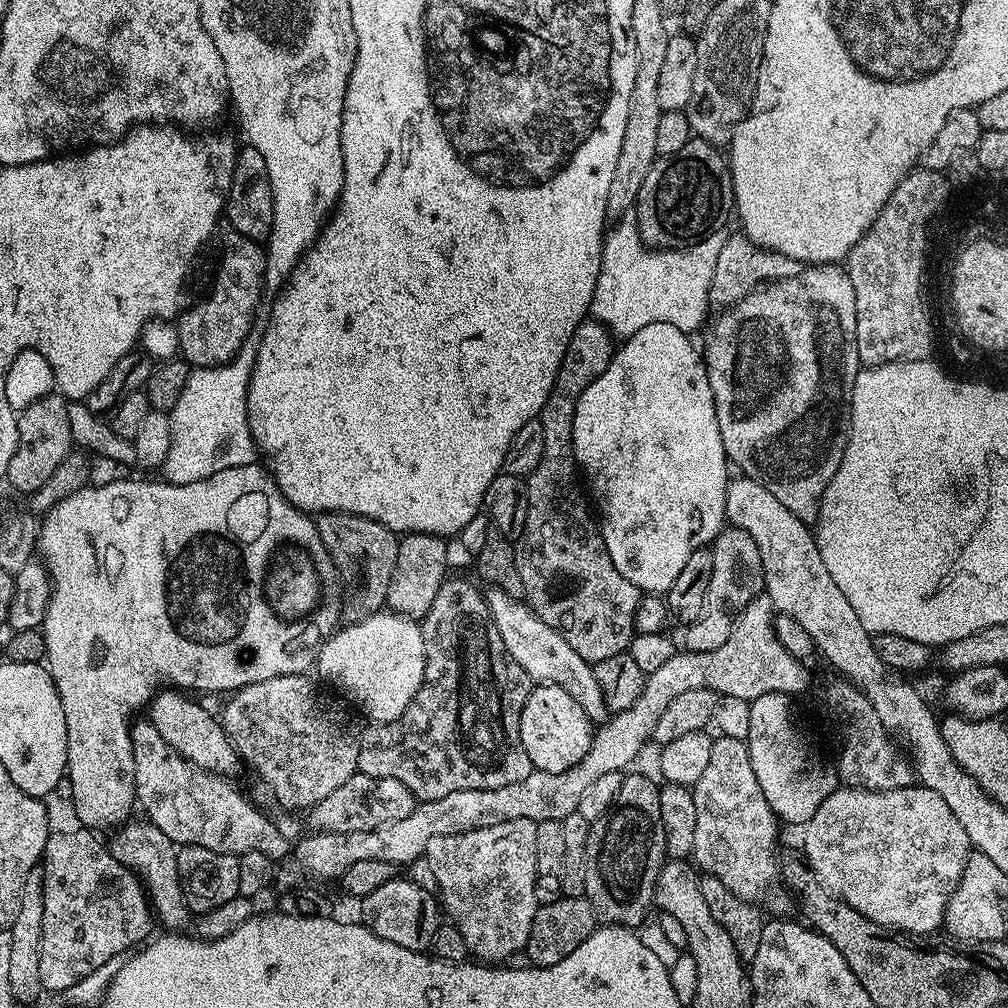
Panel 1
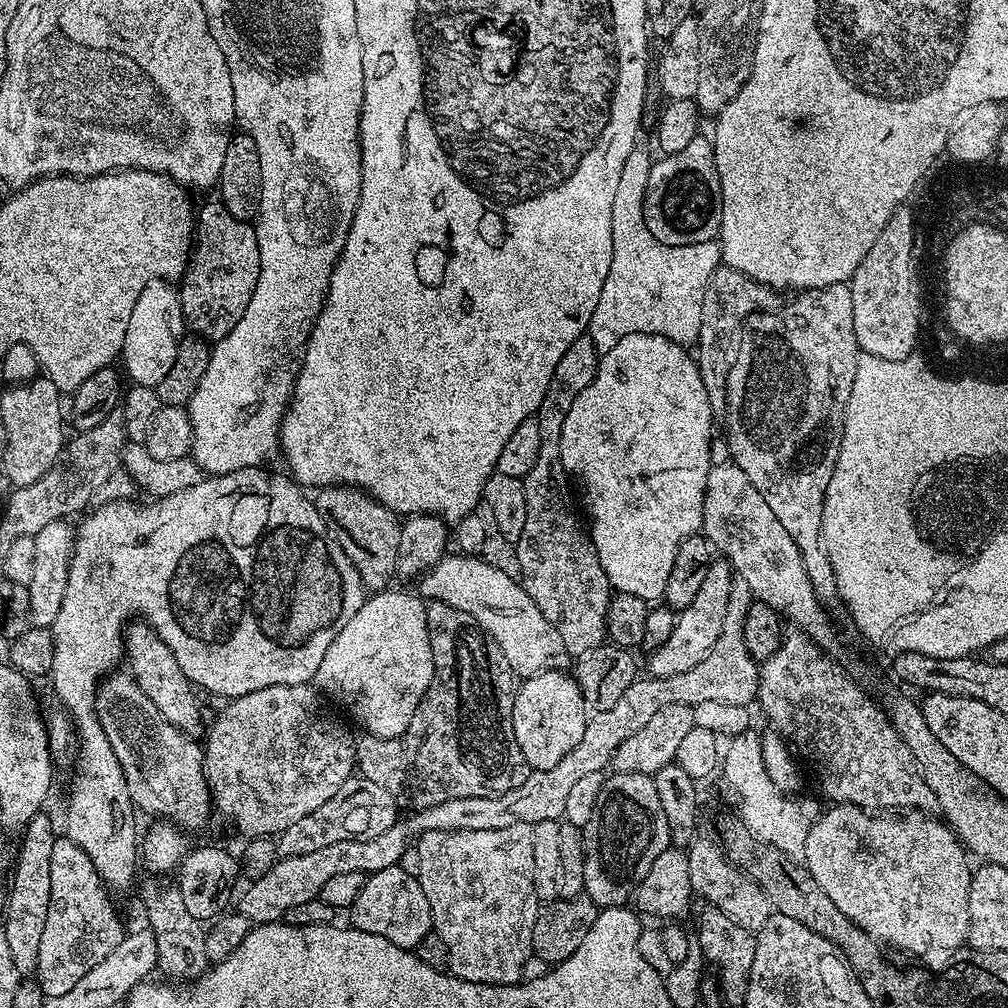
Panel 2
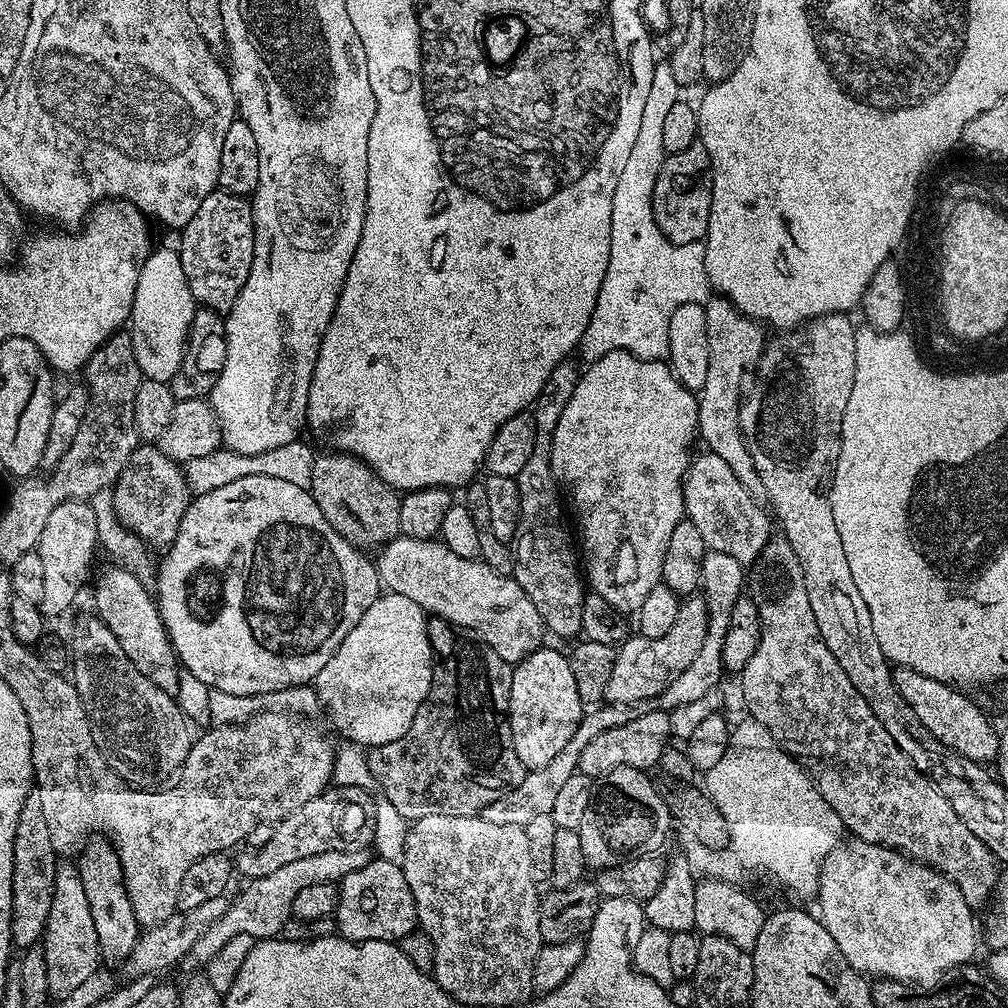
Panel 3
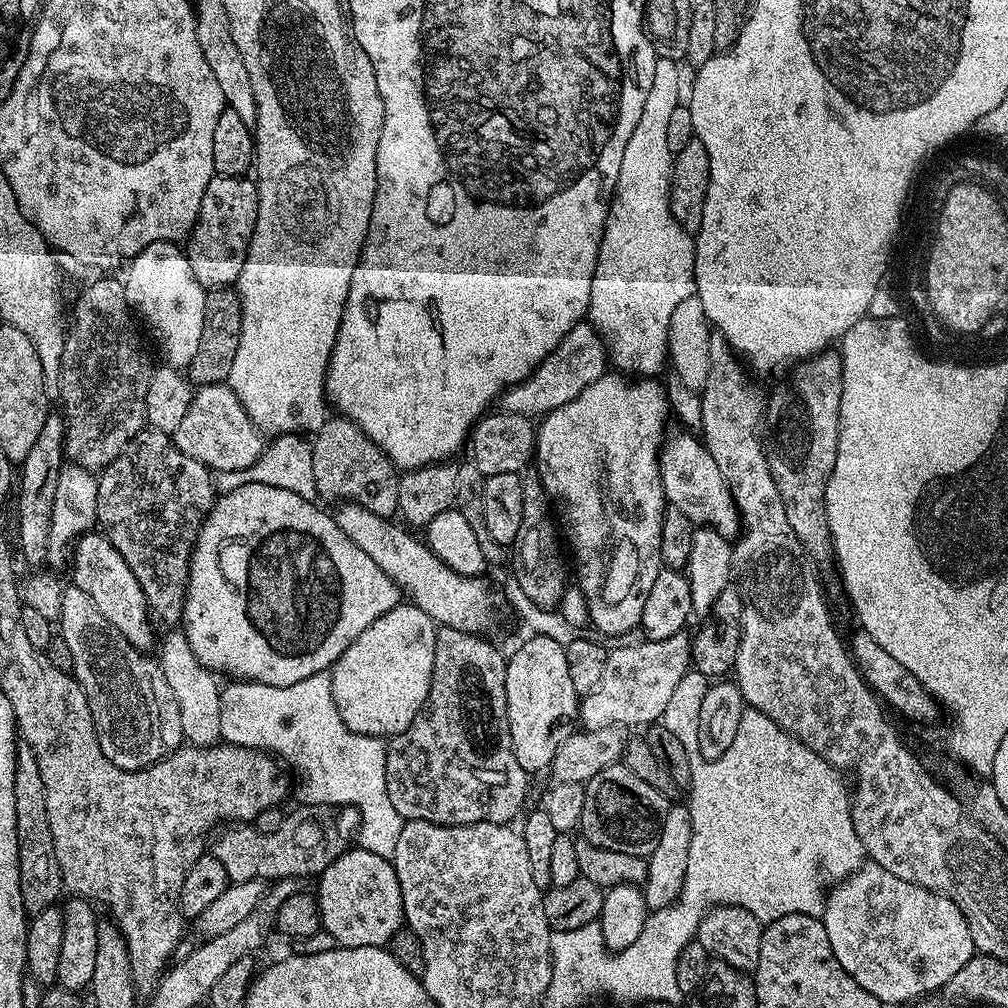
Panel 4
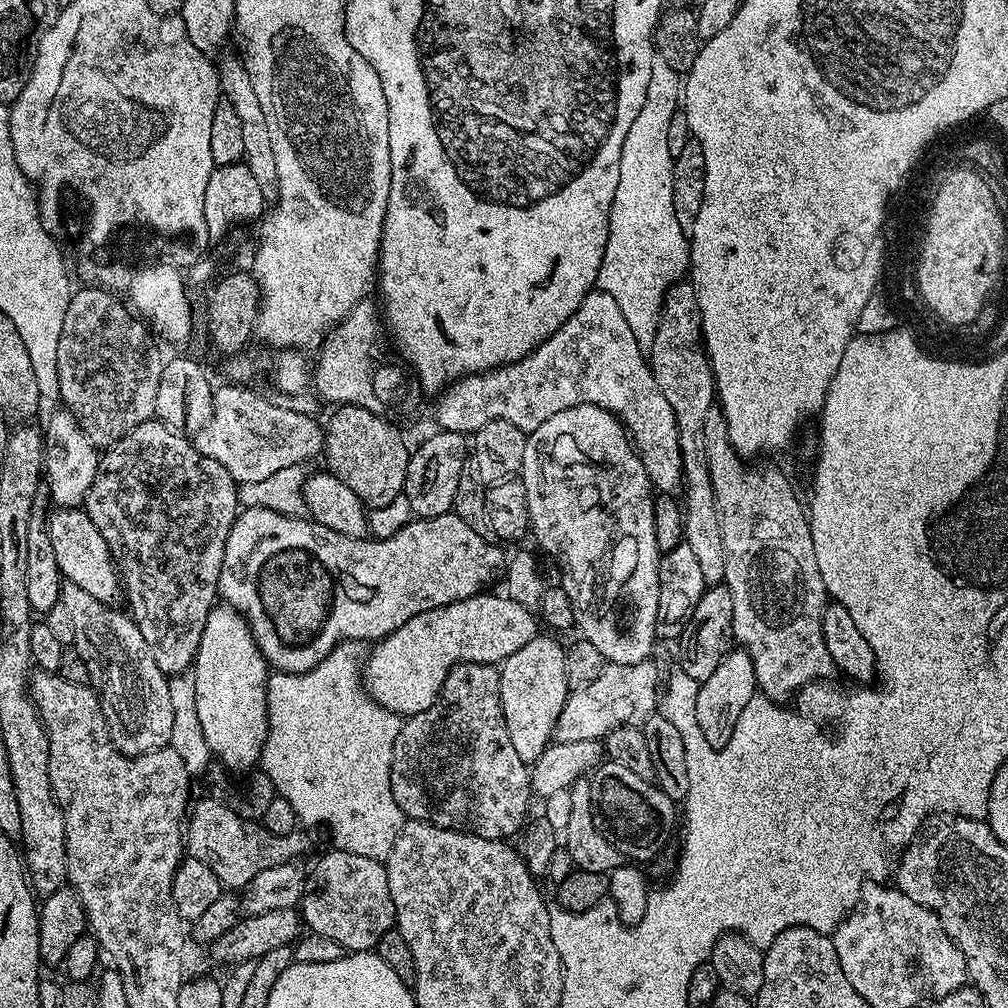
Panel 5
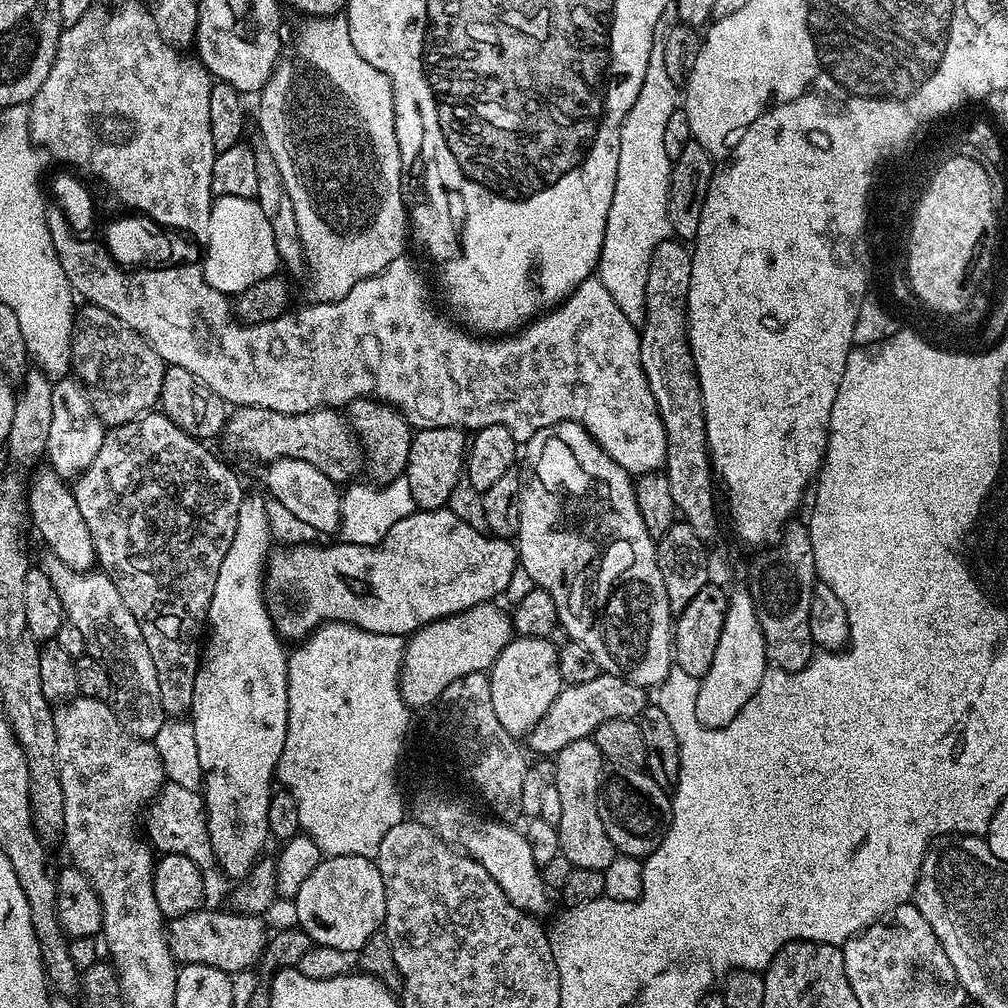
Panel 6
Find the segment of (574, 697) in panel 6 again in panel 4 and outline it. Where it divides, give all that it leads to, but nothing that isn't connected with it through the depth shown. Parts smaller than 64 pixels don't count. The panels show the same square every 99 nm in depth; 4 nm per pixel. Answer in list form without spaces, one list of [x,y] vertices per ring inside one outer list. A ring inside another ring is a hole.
[[[687,631],[665,640],[641,639],[639,643],[624,644],[609,651],[606,670],[602,670],[602,682],[598,682],[596,689],[580,701],[578,720],[585,729],[651,726],[663,717],[666,702],[670,702],[674,690],[685,683],[684,675],[690,672],[692,663],[692,642]]]

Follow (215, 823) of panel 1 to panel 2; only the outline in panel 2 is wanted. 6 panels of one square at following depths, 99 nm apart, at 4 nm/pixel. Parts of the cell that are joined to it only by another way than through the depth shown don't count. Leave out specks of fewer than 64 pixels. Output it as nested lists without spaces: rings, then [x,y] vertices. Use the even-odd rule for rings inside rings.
[[[120,671],[104,677],[96,694],[96,717],[110,742],[110,750],[114,750],[114,758],[118,758],[118,766],[122,766],[133,805],[141,813],[153,812],[153,817],[163,818],[181,830],[206,827],[214,813],[214,801],[204,776],[203,747],[179,728],[170,726],[158,706],[142,694],[136,677]]]

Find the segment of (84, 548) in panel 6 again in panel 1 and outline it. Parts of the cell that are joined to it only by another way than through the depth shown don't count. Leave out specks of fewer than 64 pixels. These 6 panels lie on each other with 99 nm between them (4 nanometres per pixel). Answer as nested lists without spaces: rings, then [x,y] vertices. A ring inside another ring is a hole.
[[[180,690],[157,691],[147,705],[147,719],[151,720],[154,730],[158,730],[162,738],[166,738],[168,745],[182,754],[182,758],[194,762],[194,766],[204,768],[207,772],[216,772],[225,778],[231,777],[231,772],[242,764],[236,747],[225,734],[223,723],[217,717],[215,720],[202,705],[195,704],[188,696],[191,695]]]

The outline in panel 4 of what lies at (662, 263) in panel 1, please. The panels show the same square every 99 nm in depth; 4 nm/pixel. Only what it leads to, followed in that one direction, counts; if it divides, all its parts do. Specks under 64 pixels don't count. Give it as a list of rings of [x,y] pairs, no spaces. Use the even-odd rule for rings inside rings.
[[[657,59],[654,66],[654,82],[650,85],[650,94],[646,97],[646,103],[642,106],[642,114],[638,118],[638,126],[634,126],[634,134],[630,134],[630,142],[626,142],[626,150],[622,153],[622,170],[618,174],[616,191],[612,194],[612,202],[608,206],[608,217],[606,226],[602,234],[602,242],[598,250],[598,262],[594,270],[594,282],[590,286],[590,302],[588,303],[587,319],[593,328],[602,337],[608,354],[609,361],[613,365],[617,364],[619,371],[624,374],[631,374],[636,378],[656,378],[659,372],[666,368],[668,357],[667,330],[670,325],[670,316],[675,309],[686,298],[696,294],[696,275],[694,274],[694,254],[696,253],[696,242],[693,233],[682,230],[678,222],[674,222],[674,214],[670,214],[668,205],[668,191],[670,190],[670,178],[672,177],[672,158],[673,153],[666,146],[666,134],[668,132],[668,122],[670,114],[674,108],[682,104],[682,92],[680,96],[680,67],[681,65],[675,60]]]

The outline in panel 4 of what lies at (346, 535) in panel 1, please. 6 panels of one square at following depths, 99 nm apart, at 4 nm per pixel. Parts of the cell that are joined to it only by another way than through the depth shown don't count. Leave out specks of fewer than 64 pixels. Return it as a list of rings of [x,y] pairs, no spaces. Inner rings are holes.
[[[339,414],[333,415],[314,433],[310,443],[313,450],[314,486],[321,501],[352,501],[385,518],[397,515],[401,473],[391,458],[354,421]]]

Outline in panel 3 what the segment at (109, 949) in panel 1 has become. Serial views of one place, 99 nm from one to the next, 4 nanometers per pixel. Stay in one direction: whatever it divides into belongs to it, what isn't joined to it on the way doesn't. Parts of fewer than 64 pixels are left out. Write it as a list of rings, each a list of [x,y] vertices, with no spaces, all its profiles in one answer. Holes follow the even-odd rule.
[[[64,862],[57,867],[54,878],[54,902],[50,902],[50,918],[46,922],[42,941],[46,958],[46,979],[50,981],[49,997],[62,1002],[86,978],[97,975],[101,967],[98,933],[94,931],[94,918],[90,918],[90,902],[86,902],[86,890],[82,890],[77,865]]]

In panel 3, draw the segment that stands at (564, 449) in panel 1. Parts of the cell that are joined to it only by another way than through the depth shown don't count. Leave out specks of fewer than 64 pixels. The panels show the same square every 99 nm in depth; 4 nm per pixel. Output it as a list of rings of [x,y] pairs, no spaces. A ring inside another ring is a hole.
[[[572,362],[554,366],[550,378],[546,378],[546,386],[542,386],[535,404],[530,409],[536,423],[536,441],[534,454],[530,454],[526,466],[522,466],[522,470],[516,475],[522,510],[514,541],[514,578],[518,586],[526,590],[526,598],[534,602],[534,610],[538,610],[545,629],[551,635],[553,632],[556,636],[579,637],[586,580],[582,575],[582,564],[578,559],[573,529],[572,532],[568,529],[568,520],[564,517],[566,504],[562,499],[562,488],[552,475],[550,462],[554,426],[558,426],[558,418],[562,418],[562,410],[566,410],[570,394],[574,394],[577,379],[578,368],[575,368]]]

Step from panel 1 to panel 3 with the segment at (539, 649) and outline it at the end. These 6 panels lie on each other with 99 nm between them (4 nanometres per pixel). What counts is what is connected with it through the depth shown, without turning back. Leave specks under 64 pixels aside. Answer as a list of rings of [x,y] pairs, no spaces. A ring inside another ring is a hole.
[[[399,535],[395,540],[385,544],[379,549],[374,563],[376,571],[380,573],[380,583],[388,592],[402,595],[416,602],[424,613],[431,614],[449,625],[460,630],[467,630],[484,640],[507,664],[513,666],[525,660],[529,654],[536,651],[545,643],[546,629],[538,610],[534,610],[534,602],[526,598],[526,590],[518,586],[518,582],[512,576],[498,574],[489,564],[477,558],[462,558],[454,554],[454,550],[447,548],[439,539],[419,540],[409,536]]]

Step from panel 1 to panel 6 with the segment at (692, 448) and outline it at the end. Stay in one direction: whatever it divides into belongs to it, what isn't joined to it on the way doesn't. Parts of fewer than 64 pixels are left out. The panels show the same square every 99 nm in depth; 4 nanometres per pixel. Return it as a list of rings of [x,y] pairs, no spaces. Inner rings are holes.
[[[559,420],[554,426],[546,426],[535,432],[523,445],[520,473],[520,530],[518,533],[518,564],[530,574],[535,587],[546,590],[550,598],[554,598],[554,606],[558,610],[559,627],[568,631],[568,640],[577,640],[590,654],[594,654],[594,662],[598,662],[601,673],[609,676],[621,676],[626,682],[645,690],[655,689],[668,676],[674,667],[674,616],[668,611],[666,586],[662,582],[662,570],[658,570],[656,561],[656,541],[646,530],[646,522],[642,522],[642,514],[638,510],[636,490],[633,477],[610,454],[600,448],[600,443],[580,424],[572,420]]]

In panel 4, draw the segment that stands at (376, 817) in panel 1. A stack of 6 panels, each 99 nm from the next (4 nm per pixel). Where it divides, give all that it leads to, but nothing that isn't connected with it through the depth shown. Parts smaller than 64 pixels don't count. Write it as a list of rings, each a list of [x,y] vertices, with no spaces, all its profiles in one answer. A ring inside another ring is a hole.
[[[300,806],[297,812],[288,812],[274,834],[259,833],[253,826],[228,826],[216,841],[211,841],[211,855],[226,866],[231,883],[262,880],[275,882],[300,876],[319,877],[329,860],[340,855],[345,847],[344,840],[357,835],[360,823],[357,808],[347,806],[335,810],[317,810],[312,806]]]

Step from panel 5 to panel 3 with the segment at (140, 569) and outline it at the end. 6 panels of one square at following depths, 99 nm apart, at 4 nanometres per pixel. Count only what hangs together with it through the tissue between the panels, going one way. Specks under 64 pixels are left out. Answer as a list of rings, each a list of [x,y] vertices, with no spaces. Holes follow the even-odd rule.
[[[141,443],[134,454],[130,454],[112,492],[117,518],[131,535],[159,550],[167,549],[169,544],[176,541],[180,523],[190,503],[189,487],[183,467],[177,461],[166,458],[155,443]]]

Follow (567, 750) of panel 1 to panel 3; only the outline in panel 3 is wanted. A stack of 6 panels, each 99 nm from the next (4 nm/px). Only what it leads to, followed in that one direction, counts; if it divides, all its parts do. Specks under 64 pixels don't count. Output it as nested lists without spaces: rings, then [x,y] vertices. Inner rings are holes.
[[[548,647],[537,648],[512,669],[508,721],[514,738],[514,751],[525,770],[541,768],[546,766],[546,762],[552,761],[561,752],[562,746],[566,746],[566,742],[574,738],[574,730],[578,730],[580,718],[586,711],[586,705],[578,698],[578,685],[574,683],[574,670],[570,670],[567,655]]]

